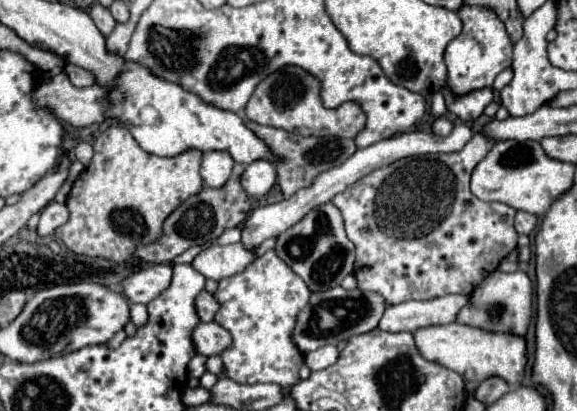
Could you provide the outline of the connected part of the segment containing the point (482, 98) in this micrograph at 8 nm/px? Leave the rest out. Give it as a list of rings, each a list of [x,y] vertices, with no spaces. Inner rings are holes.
[[[444,89],[444,97],[446,97],[446,105],[448,109],[458,115],[462,121],[474,121],[478,119],[484,109],[492,103],[494,93],[492,89],[480,89],[480,91],[472,91],[464,97],[454,97],[450,91]]]

